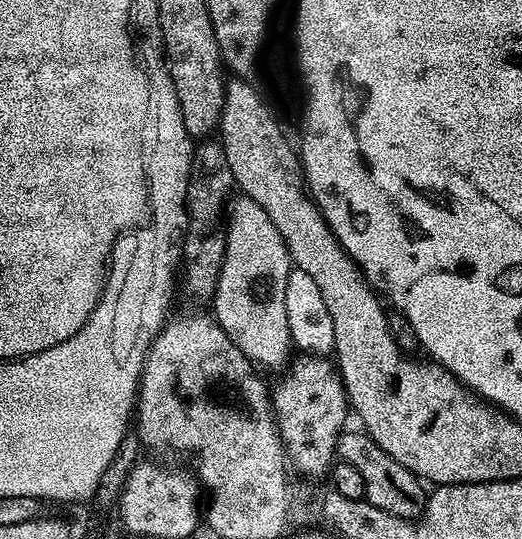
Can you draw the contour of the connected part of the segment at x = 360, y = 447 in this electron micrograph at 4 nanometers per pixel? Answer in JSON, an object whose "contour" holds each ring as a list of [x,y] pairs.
{"contour":[[[355,430],[341,431],[339,439],[336,440],[336,455],[343,462],[358,469],[364,486],[364,498],[370,505],[399,519],[419,520],[424,514],[424,506],[428,503],[425,484],[417,475],[410,473],[406,465],[398,465],[398,461],[394,461],[394,457],[390,457],[390,453],[386,453],[386,449],[379,447],[363,430]]]}

